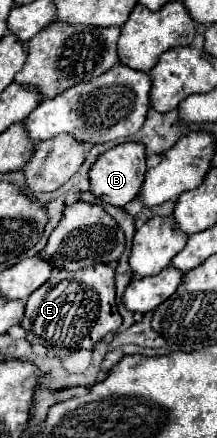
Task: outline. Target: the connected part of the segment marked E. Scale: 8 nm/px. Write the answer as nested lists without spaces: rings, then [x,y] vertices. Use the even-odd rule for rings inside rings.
[[[98,265],[98,267],[86,267],[82,271],[52,271],[52,277],[38,287],[26,303],[24,319],[20,323],[26,329],[26,339],[30,345],[42,345],[48,349],[54,349],[58,357],[66,357],[78,349],[92,349],[94,343],[104,339],[104,335],[116,331],[122,325],[122,317],[116,309],[114,301],[114,269],[108,265]]]

